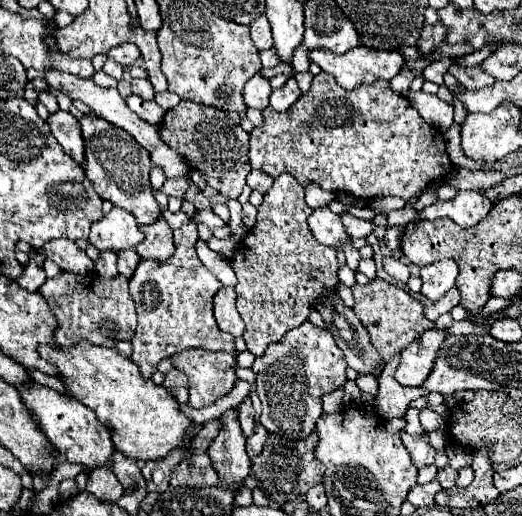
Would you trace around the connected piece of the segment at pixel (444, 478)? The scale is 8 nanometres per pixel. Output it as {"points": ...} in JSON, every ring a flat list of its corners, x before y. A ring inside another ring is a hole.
{"points":[[450,465,444,467,444,469,438,469,438,475,436,475,436,479,438,479,440,485,442,485,442,489,450,489,450,487,454,487,456,477,458,477,458,471,454,471]]}

